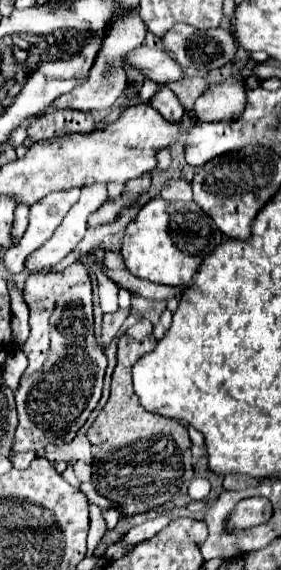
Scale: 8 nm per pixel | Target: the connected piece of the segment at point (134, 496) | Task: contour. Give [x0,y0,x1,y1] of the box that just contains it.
[88,319,194,517]

